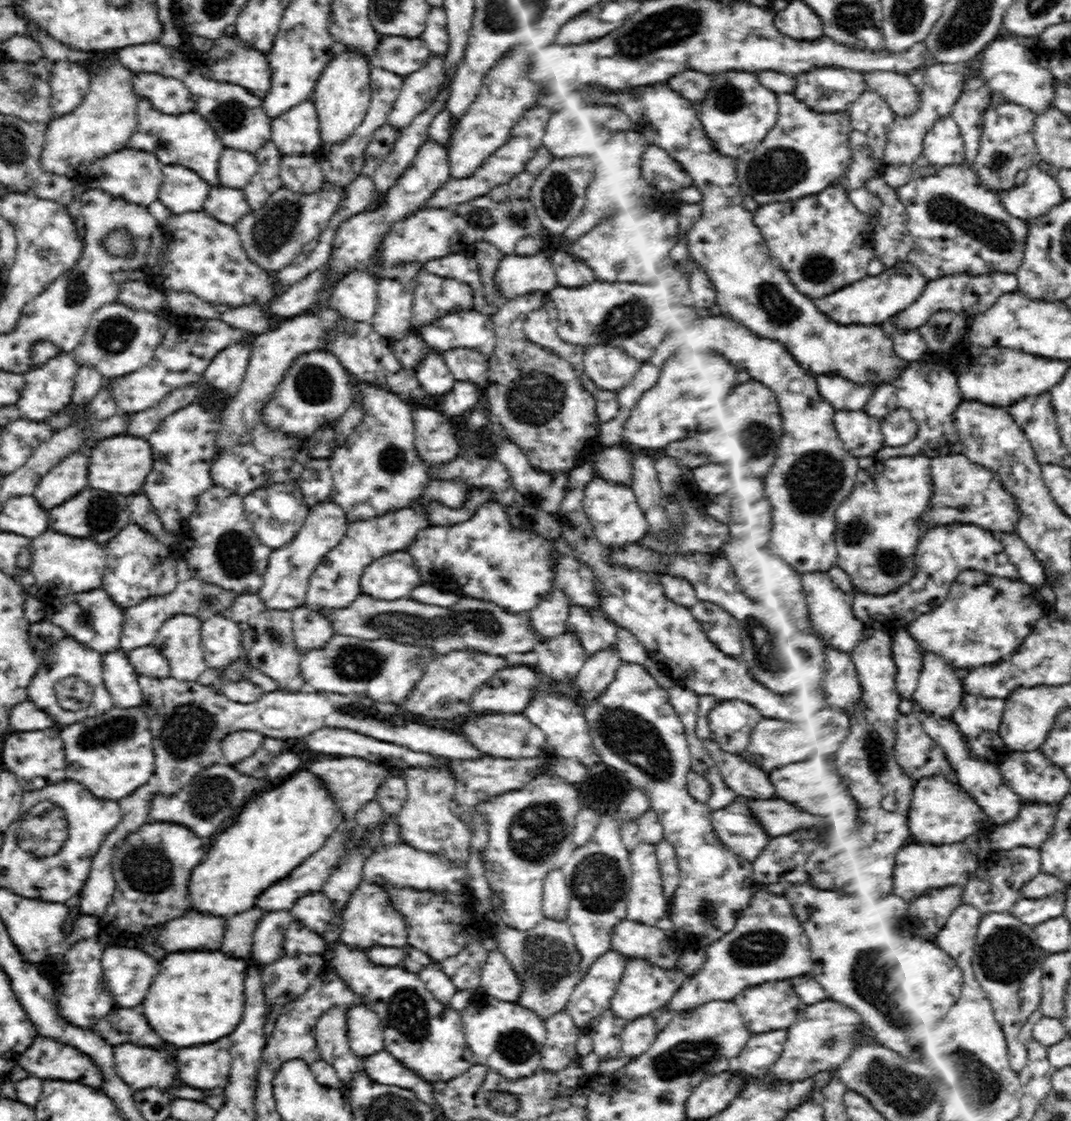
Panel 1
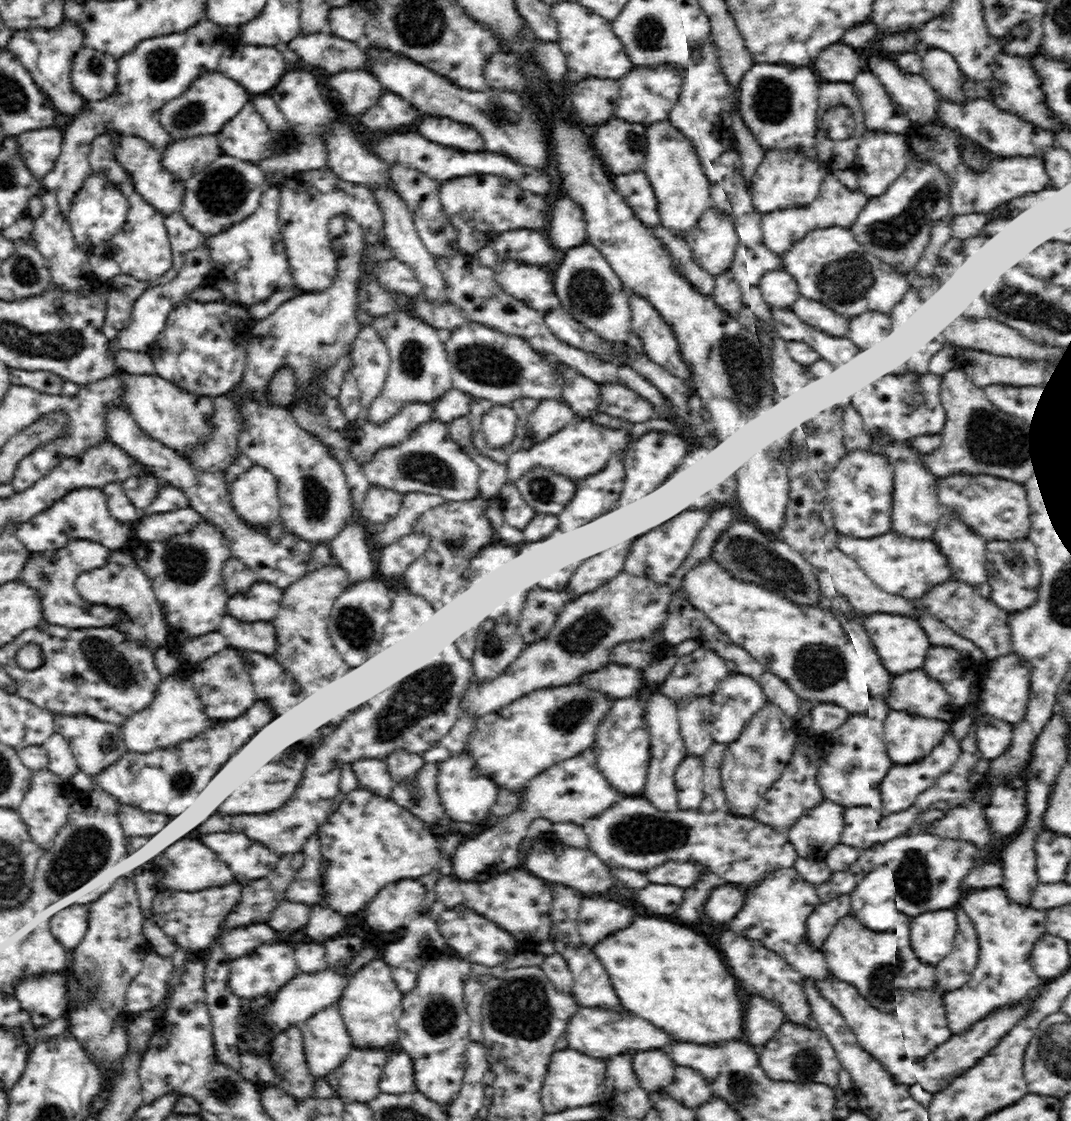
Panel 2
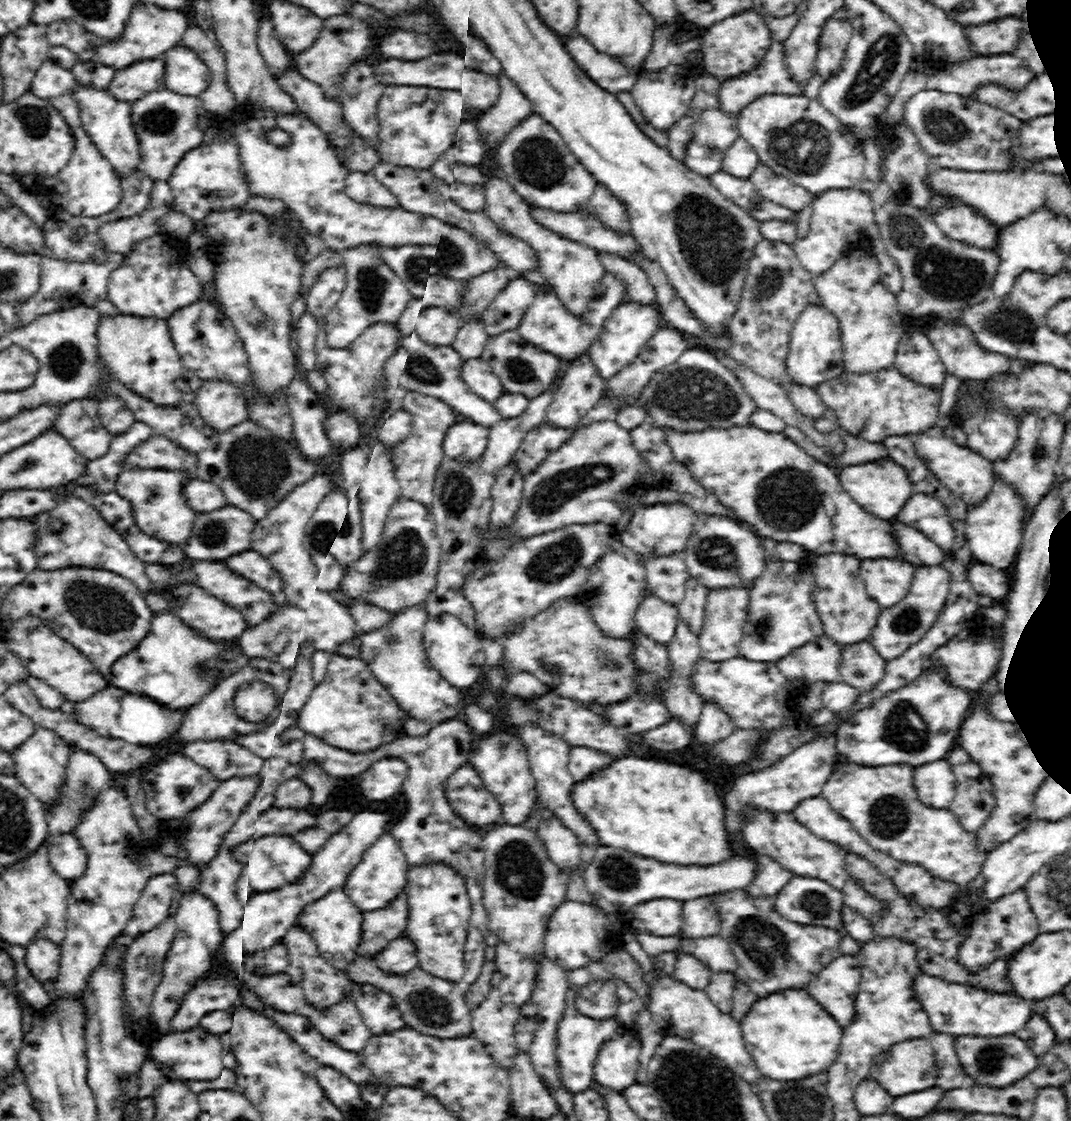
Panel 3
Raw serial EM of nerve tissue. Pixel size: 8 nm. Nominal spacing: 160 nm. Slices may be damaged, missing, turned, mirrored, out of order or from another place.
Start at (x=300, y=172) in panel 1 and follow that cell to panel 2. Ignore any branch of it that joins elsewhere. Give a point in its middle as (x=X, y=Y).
(x=727, y=295)

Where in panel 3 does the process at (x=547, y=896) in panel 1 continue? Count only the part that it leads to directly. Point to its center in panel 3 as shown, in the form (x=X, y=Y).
(x=400, y=957)

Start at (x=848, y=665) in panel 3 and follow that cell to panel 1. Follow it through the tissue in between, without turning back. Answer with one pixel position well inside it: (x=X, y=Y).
(x=202, y=601)

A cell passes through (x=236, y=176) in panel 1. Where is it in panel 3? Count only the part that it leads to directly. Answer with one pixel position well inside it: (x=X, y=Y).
(x=740, y=161)

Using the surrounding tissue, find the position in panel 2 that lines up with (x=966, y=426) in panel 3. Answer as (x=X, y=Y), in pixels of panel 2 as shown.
(x=1000, y=585)

